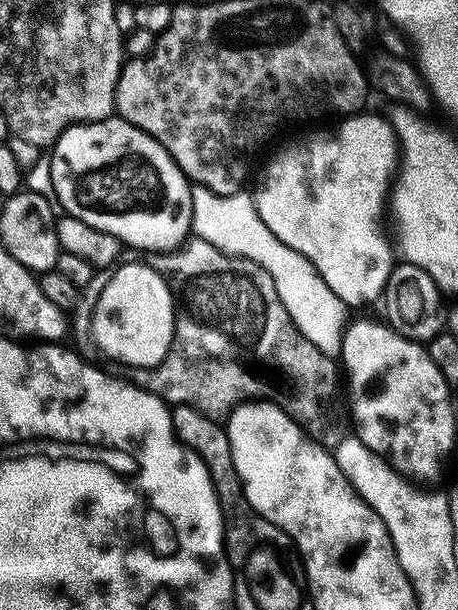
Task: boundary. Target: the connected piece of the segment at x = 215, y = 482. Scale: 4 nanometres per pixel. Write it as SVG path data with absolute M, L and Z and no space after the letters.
M173 406L173 431L177 441L185 446L207 468L211 476L211 484L215 488L215 496L219 500L221 519L223 520L223 540L225 541L225 555L229 565L234 568L244 567L250 549L262 544L272 544L274 547L282 548L290 545L289 537L279 527L271 524L247 500L243 492L243 484L239 480L239 472L235 472L235 460L231 456L231 444L229 443L228 429L220 421L203 416L195 408L190 406Z

